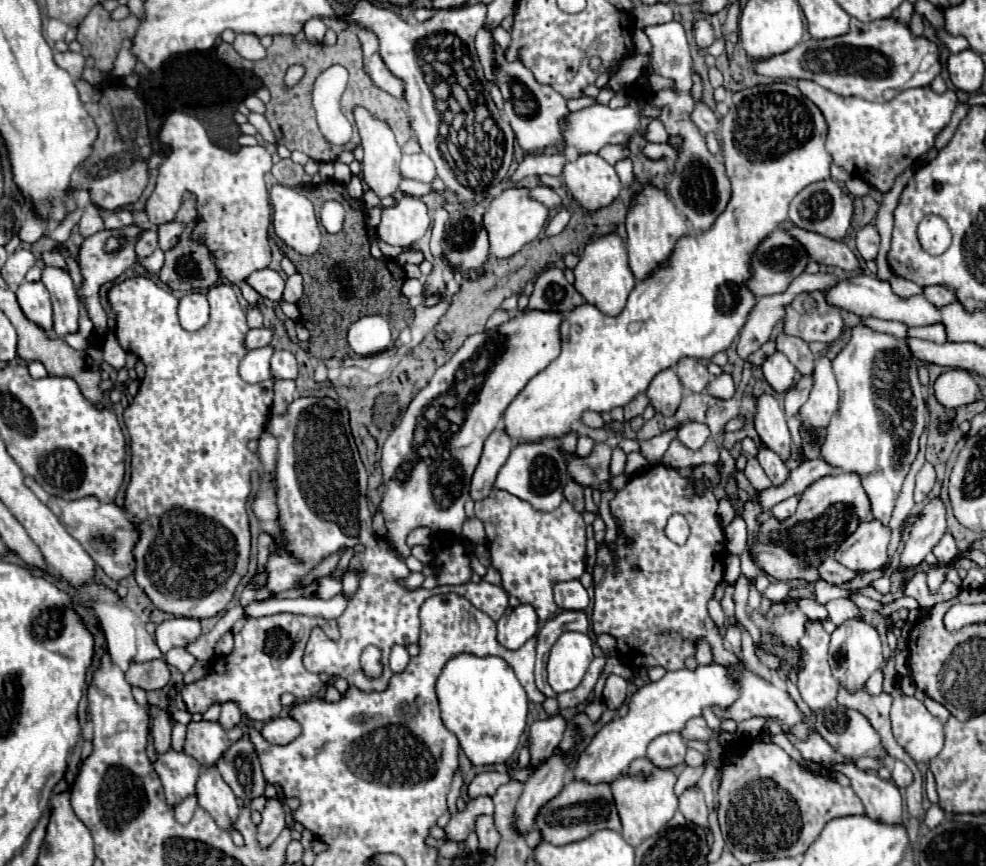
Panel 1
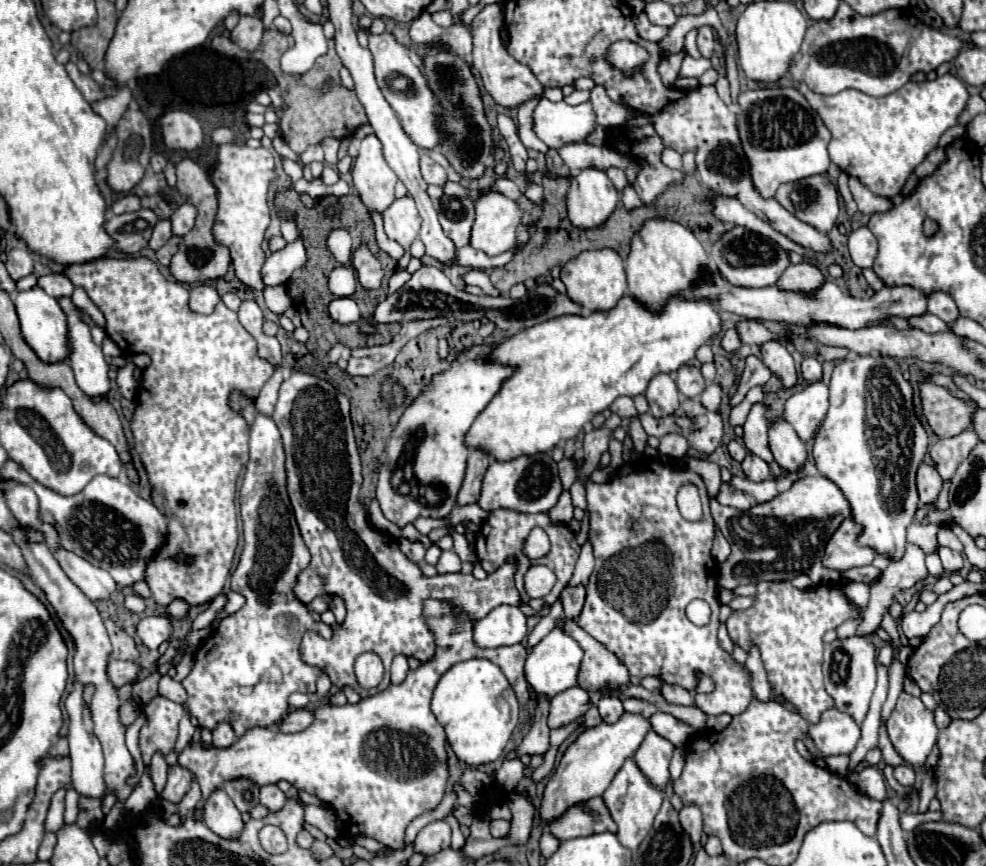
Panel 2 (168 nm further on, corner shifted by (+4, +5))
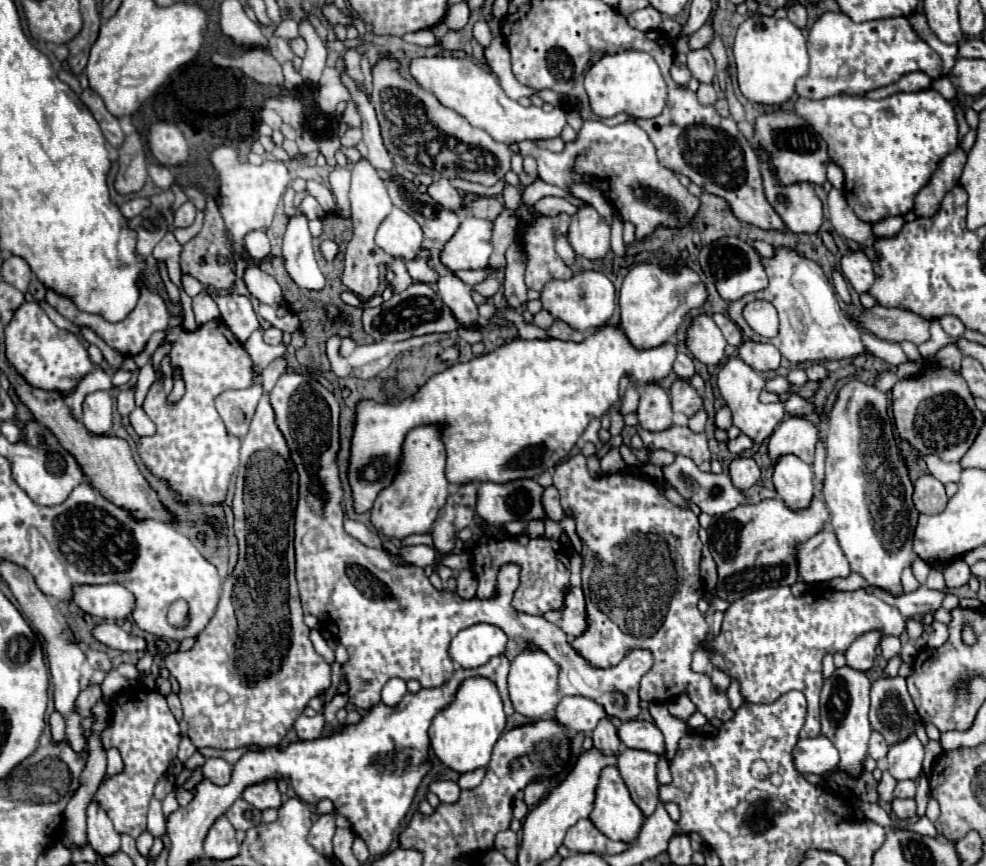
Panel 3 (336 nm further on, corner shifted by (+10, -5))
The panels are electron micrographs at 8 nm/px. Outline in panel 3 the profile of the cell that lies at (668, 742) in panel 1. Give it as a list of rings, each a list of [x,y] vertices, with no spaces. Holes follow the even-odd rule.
[[[622,748],[616,764],[632,794],[632,800],[642,808],[642,812],[646,812],[646,816],[650,816],[660,804],[658,780],[656,780],[658,760],[660,760],[658,754],[646,750]]]

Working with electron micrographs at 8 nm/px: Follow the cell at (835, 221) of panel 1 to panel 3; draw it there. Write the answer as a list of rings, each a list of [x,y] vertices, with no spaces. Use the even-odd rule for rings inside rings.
[[[760,156],[760,162],[762,162],[766,198],[770,206],[778,212],[778,216],[784,220],[788,230],[796,234],[818,232],[824,222],[824,210],[814,188],[808,182],[778,186],[766,156]]]

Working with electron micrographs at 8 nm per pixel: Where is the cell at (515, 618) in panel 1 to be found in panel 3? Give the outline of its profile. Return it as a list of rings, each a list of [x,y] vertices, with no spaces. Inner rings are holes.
[[[474,624],[458,632],[450,644],[450,658],[462,668],[478,668],[506,652],[508,636],[492,624]]]

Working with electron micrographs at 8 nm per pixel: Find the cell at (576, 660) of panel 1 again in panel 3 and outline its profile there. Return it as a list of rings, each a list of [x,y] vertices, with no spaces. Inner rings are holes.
[[[526,648],[524,652],[520,652],[514,658],[510,676],[508,676],[508,688],[510,688],[510,698],[514,704],[514,710],[532,720],[550,716],[560,702],[558,676],[560,676],[560,666],[546,652],[542,652],[538,648]]]

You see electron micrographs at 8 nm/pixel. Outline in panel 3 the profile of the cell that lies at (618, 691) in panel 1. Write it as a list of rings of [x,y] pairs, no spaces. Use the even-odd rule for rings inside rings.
[[[602,718],[592,732],[592,740],[596,748],[602,748],[602,752],[620,752],[620,736],[618,728],[612,724],[610,718]]]

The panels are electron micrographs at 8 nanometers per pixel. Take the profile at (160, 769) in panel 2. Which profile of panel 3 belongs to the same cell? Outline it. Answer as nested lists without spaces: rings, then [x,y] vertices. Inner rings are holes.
[[[152,800],[148,806],[148,832],[152,832],[152,836],[162,836],[166,832],[160,800]]]

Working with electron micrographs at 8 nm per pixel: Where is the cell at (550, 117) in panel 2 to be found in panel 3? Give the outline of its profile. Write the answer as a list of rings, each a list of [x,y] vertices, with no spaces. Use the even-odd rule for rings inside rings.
[[[418,58],[410,66],[416,82],[434,92],[434,96],[450,110],[464,116],[472,126],[486,130],[494,140],[502,144],[514,144],[524,140],[550,140],[562,134],[566,116],[562,108],[544,112],[538,106],[522,108],[518,102],[510,100],[502,86],[484,70],[480,70],[468,58]]]

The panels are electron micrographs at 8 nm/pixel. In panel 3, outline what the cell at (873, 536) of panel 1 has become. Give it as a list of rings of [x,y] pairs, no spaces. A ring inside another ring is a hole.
[[[830,528],[798,548],[798,572],[806,584],[828,582],[838,576],[846,578],[850,574],[850,562]]]

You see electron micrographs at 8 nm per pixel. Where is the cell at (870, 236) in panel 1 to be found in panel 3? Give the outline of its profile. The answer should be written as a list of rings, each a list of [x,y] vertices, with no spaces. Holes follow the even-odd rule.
[[[862,248],[850,250],[846,256],[842,256],[842,274],[848,278],[858,294],[868,292],[870,284],[874,284],[872,262]]]

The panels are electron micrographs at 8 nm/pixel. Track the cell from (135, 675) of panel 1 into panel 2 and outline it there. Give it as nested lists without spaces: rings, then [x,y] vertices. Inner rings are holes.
[[[110,660],[108,662],[108,678],[112,678],[112,684],[116,688],[136,682],[140,674],[140,666],[134,662],[122,662],[122,660]]]

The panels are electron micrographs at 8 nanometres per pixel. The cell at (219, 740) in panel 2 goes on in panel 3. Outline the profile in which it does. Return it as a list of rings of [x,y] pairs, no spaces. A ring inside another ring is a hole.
[[[208,758],[202,766],[202,772],[208,780],[214,780],[214,784],[226,784],[226,780],[230,780],[232,764],[224,758]]]

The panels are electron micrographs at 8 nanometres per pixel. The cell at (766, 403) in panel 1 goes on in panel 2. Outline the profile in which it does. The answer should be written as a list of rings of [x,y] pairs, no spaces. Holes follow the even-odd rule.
[[[778,418],[770,424],[768,436],[774,460],[784,472],[800,472],[806,466],[808,448],[784,418]]]

